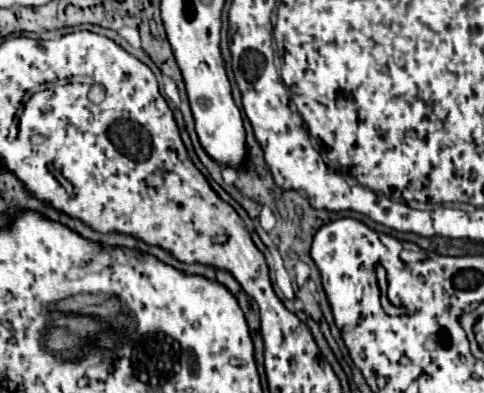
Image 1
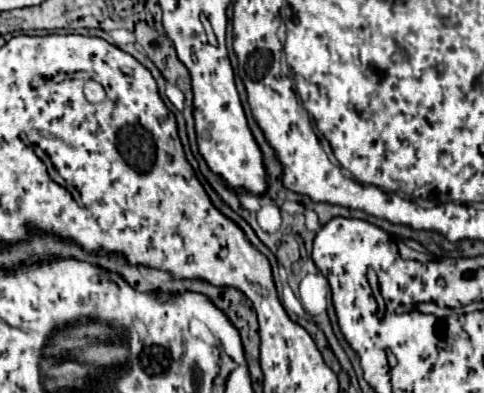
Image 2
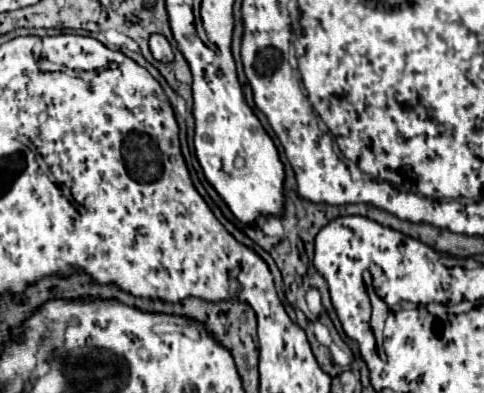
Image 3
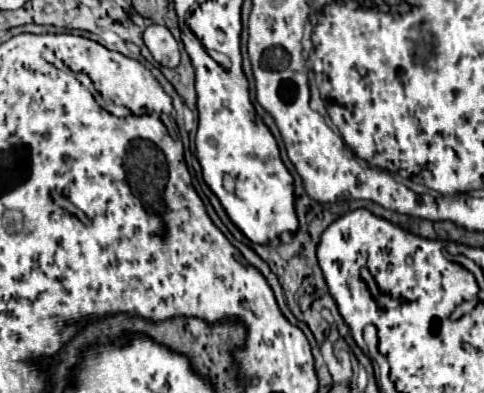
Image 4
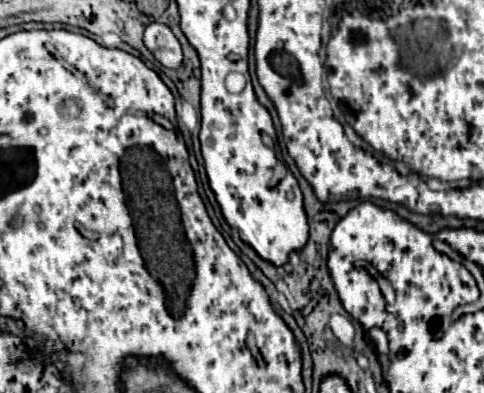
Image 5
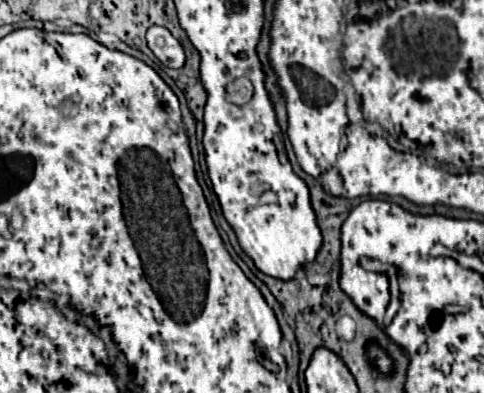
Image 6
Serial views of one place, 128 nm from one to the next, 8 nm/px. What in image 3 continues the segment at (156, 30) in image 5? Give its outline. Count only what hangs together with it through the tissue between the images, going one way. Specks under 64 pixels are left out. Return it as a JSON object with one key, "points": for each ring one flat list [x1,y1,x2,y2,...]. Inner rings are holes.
{"points":[[154,34,154,36,150,38,150,50,152,50,154,58,160,60,160,62,172,62,172,60,174,60,172,48,170,48,168,40,166,40,162,34]]}

